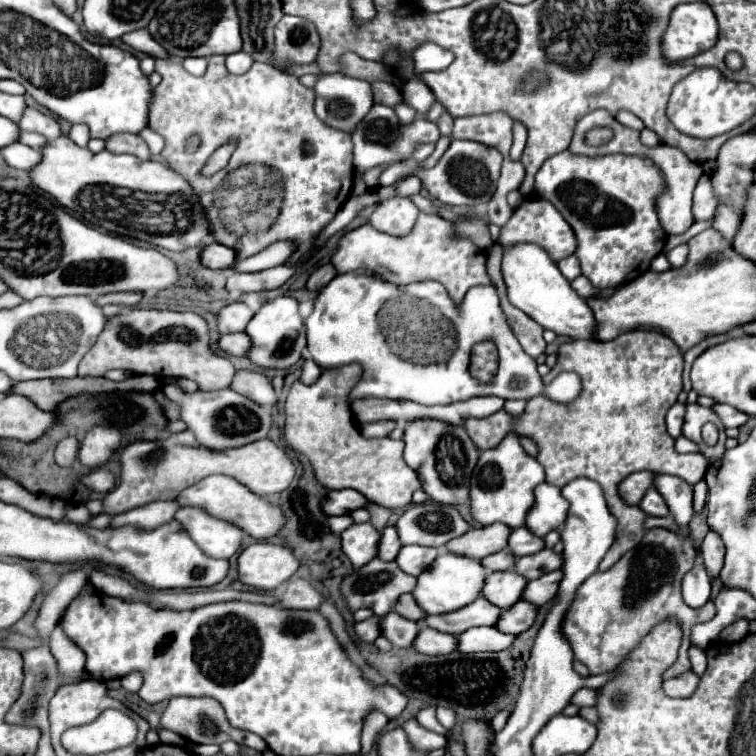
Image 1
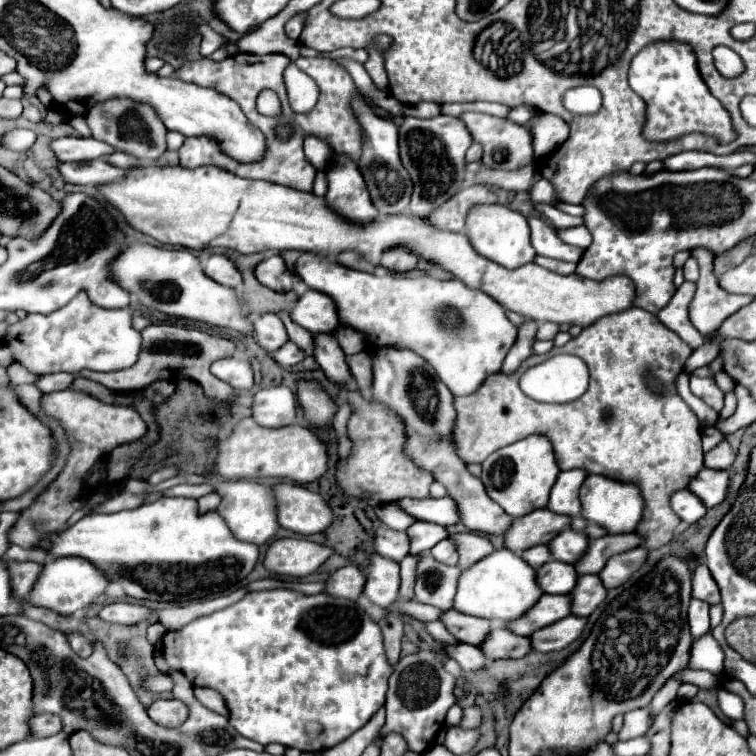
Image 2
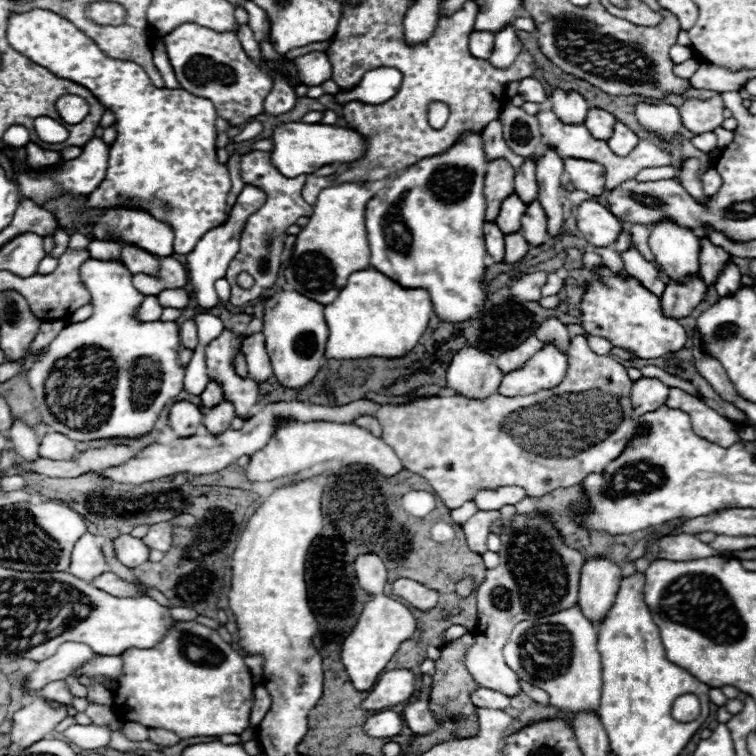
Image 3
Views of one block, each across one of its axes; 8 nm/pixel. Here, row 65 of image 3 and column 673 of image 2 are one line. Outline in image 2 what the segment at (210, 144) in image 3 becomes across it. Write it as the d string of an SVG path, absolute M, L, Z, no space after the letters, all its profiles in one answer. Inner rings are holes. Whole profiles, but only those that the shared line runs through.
M658 40L642 48L630 64L628 84L634 92L638 92L644 98L648 106L644 130L644 136L648 140L666 142L670 138L678 138L688 132L736 138L730 114L702 82L696 54L692 46L688 46L686 42Z

